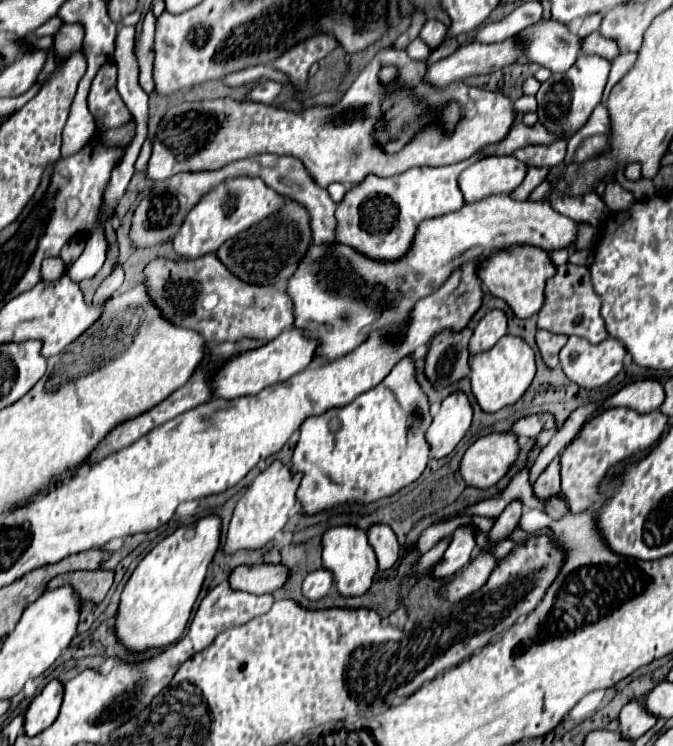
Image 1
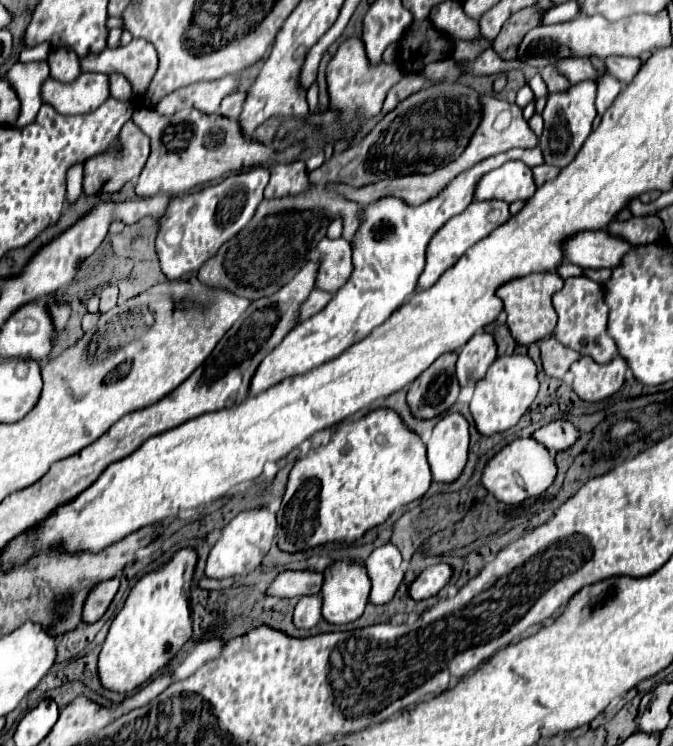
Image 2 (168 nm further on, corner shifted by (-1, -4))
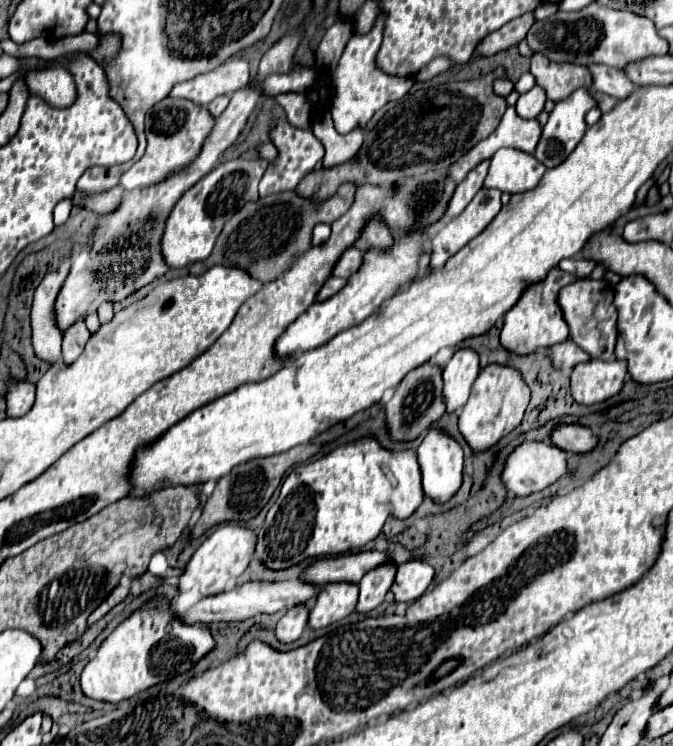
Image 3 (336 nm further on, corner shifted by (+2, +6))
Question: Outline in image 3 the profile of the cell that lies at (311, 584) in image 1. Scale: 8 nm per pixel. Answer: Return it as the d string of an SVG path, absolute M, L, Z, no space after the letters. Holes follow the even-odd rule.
M296 605L296 609L286 611L286 615L278 621L278 625L274 629L276 639L280 643L294 643L302 635L306 623L308 623L308 607Z

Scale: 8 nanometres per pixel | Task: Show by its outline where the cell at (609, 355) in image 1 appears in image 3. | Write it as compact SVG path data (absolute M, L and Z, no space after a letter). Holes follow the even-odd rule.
M592 359L572 371L570 393L578 405L602 403L620 393L626 377L624 361Z

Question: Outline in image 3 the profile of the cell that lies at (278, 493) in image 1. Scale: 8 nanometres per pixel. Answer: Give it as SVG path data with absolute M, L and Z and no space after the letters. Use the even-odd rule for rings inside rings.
M234 523L218 525L216 531L190 557L184 573L178 579L178 591L184 593L190 589L198 589L202 597L222 593L226 589L228 579L236 579L246 571L254 555L254 545L256 545L256 531L234 525Z

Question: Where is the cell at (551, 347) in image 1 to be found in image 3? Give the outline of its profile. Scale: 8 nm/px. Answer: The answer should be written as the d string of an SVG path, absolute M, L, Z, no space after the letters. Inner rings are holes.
M570 339L564 341L562 345L554 345L552 347L552 359L554 359L554 367L564 371L564 373L572 373L572 369L578 363L590 361L590 355L584 353L576 343L572 343Z

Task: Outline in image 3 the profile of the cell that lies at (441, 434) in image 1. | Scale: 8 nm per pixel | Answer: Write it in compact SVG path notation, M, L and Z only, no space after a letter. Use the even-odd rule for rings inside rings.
M430 429L416 451L422 491L434 503L448 503L462 485L462 447L438 429Z

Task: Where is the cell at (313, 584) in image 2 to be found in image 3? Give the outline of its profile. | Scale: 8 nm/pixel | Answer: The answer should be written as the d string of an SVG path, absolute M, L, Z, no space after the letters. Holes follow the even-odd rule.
M360 551L354 555L340 555L340 557L330 557L330 559L320 559L312 563L306 569L304 579L324 587L326 583L360 583L360 579L374 567L384 565L392 561L392 557L386 551Z

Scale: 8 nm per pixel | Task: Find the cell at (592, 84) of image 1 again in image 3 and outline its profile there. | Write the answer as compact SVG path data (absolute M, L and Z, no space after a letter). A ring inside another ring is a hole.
M578 89L564 101L558 101L544 125L534 157L548 169L560 165L584 137L586 111L596 106L597 102L586 89Z

